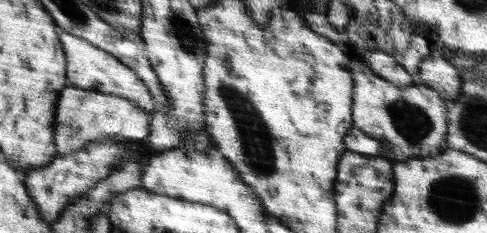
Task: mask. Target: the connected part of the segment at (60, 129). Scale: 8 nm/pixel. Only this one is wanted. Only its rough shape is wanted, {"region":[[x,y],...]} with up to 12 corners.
{"region":[[114,93],[59,95],[56,150],[149,135],[149,118]]}

